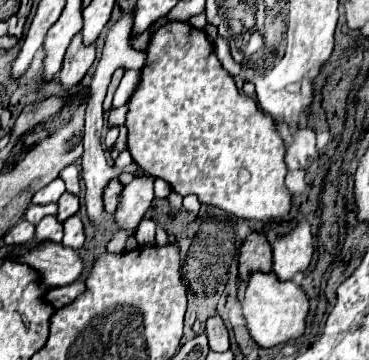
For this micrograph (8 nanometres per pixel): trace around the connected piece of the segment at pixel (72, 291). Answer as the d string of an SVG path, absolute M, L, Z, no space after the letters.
M73 282L69 286L61 286L61 288L51 288L45 294L45 302L53 304L53 308L63 308L67 304L71 304L79 294L85 292L85 284L83 282Z

